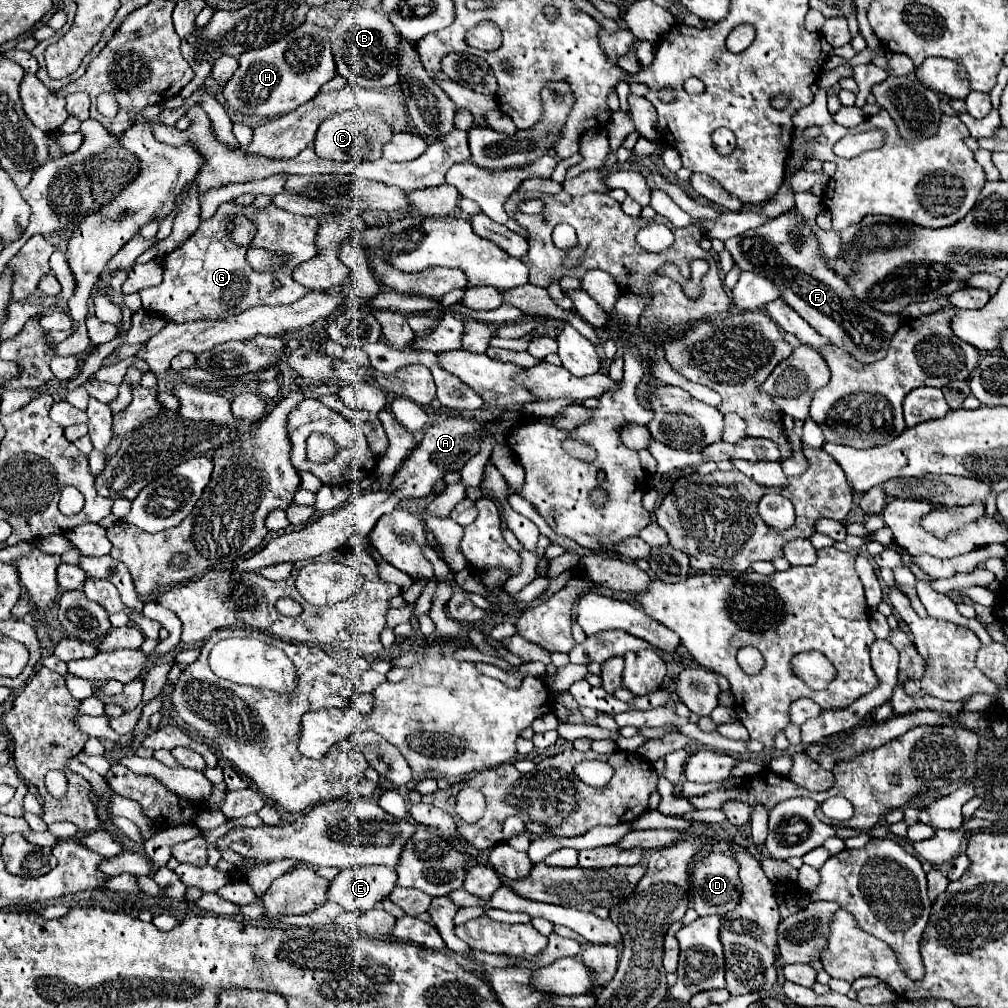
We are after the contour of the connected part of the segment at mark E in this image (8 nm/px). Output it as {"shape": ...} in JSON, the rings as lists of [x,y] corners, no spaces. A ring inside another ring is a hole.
{"shape":[[[387,866],[341,870],[331,882],[329,900],[349,912],[367,912],[393,892],[395,882],[397,872]]]}

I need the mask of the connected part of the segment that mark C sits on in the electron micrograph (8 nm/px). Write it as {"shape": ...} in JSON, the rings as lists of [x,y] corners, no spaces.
{"shape":[[[343,112],[343,114],[329,116],[321,124],[321,128],[315,136],[315,154],[319,158],[337,160],[337,162],[377,160],[377,158],[381,158],[381,150],[391,140],[391,136],[393,136],[393,130],[387,124],[383,124],[383,120],[379,120],[379,116],[361,114],[361,112]]]}

